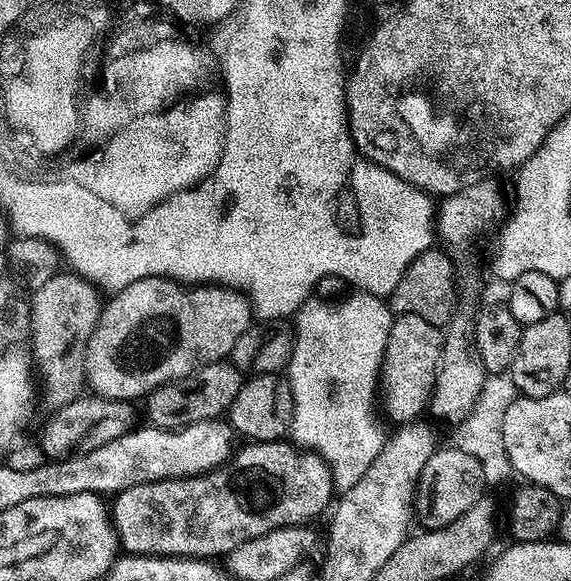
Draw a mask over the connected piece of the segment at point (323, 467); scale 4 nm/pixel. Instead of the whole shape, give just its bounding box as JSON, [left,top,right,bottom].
[111,442,335,558]

